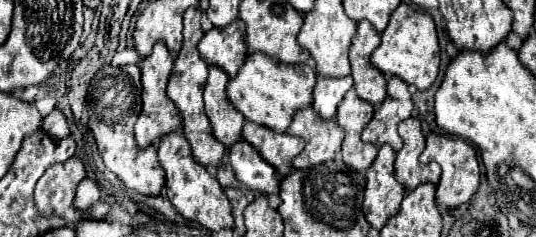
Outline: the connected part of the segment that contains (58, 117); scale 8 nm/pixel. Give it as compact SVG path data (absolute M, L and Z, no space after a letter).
M53 111L51 115L47 115L43 121L43 129L53 139L65 139L69 135L69 127L67 127L65 115L61 111Z

